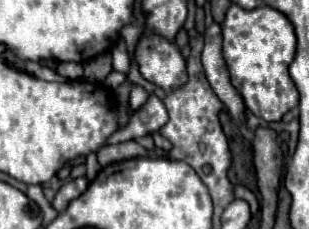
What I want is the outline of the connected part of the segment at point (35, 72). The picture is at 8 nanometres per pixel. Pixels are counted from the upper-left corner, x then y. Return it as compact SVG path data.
M28 61L25 65L25 70L27 73L45 81L67 81L67 79L58 75L53 70L37 62Z

